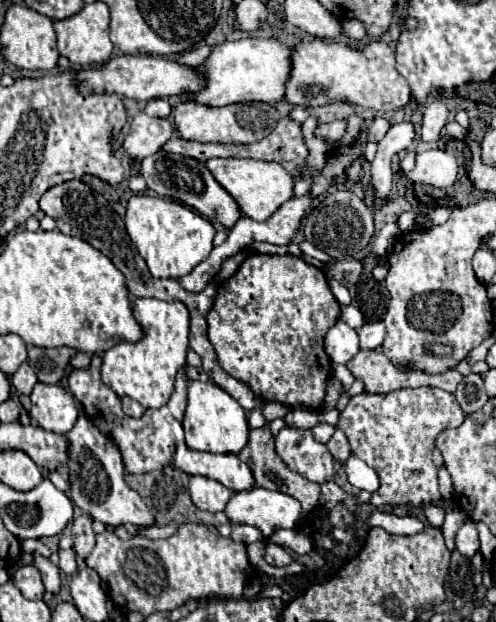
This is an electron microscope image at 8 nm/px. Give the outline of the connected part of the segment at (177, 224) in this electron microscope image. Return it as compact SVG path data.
M133 195L129 199L125 227L151 275L159 279L179 279L181 275L187 275L207 259L213 249L215 227L205 217L183 203L165 201L155 195Z

